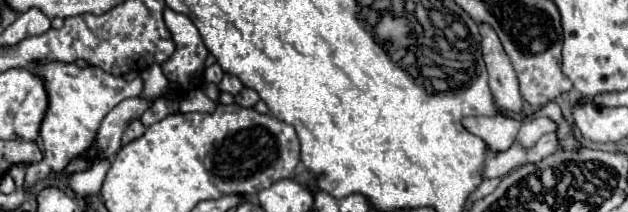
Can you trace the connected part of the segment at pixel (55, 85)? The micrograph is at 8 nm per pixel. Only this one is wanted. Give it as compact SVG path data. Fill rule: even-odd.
M50 61L46 65L34 63L32 71L44 81L46 95L48 95L48 109L40 125L40 137L44 141L44 159L36 165L28 167L26 173L26 187L42 181L48 175L62 175L66 163L72 157L84 153L92 143L94 135L100 127L100 121L106 117L110 109L114 109L120 101L128 97L138 97L142 91L142 79L136 77L134 81L126 81L122 77L104 73L96 67L76 67L74 63L60 63Z

